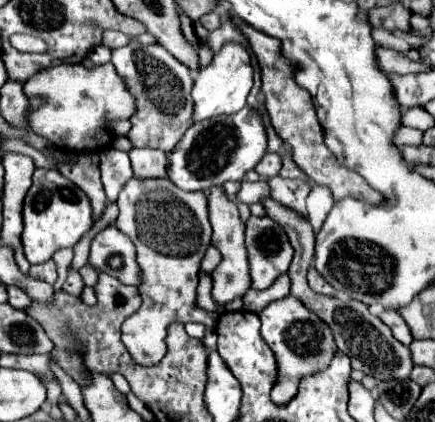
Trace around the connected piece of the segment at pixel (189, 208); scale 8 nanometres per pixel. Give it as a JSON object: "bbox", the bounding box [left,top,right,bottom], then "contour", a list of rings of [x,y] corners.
{"bbox":[115,177,219,365],"contour":[[[133,177],[123,185],[117,207],[119,207],[119,217],[115,225],[133,241],[137,249],[135,259],[141,269],[139,293],[143,297],[141,309],[135,315],[127,317],[123,323],[123,343],[139,365],[155,365],[163,359],[167,351],[165,335],[167,335],[167,325],[171,321],[179,321],[179,323],[193,321],[193,323],[203,323],[205,327],[213,327],[219,319],[217,313],[201,311],[195,305],[201,259],[207,247],[211,245],[211,225],[207,219],[207,195],[205,191],[183,191],[169,177],[161,177],[161,179],[135,179]]]}

